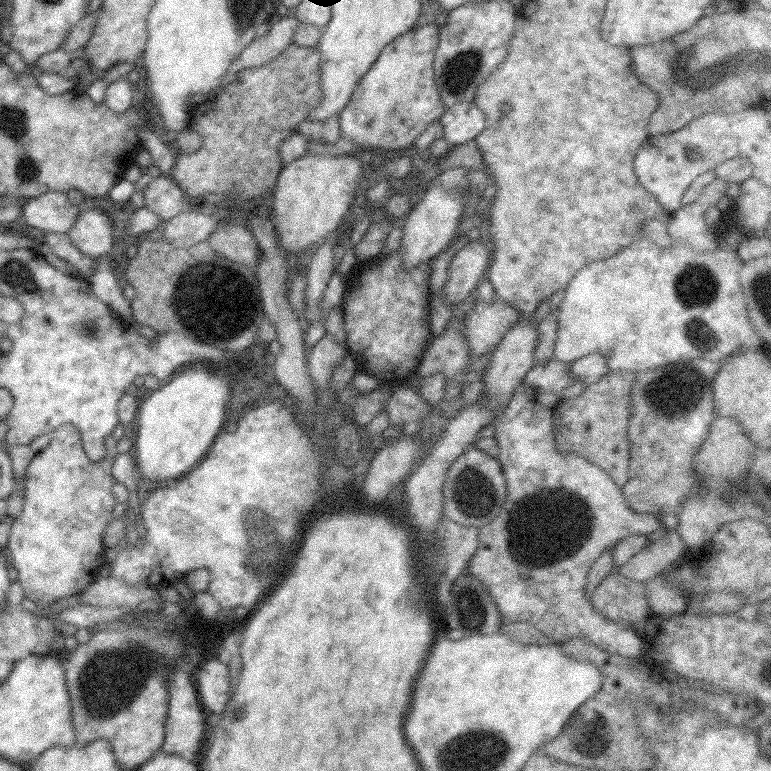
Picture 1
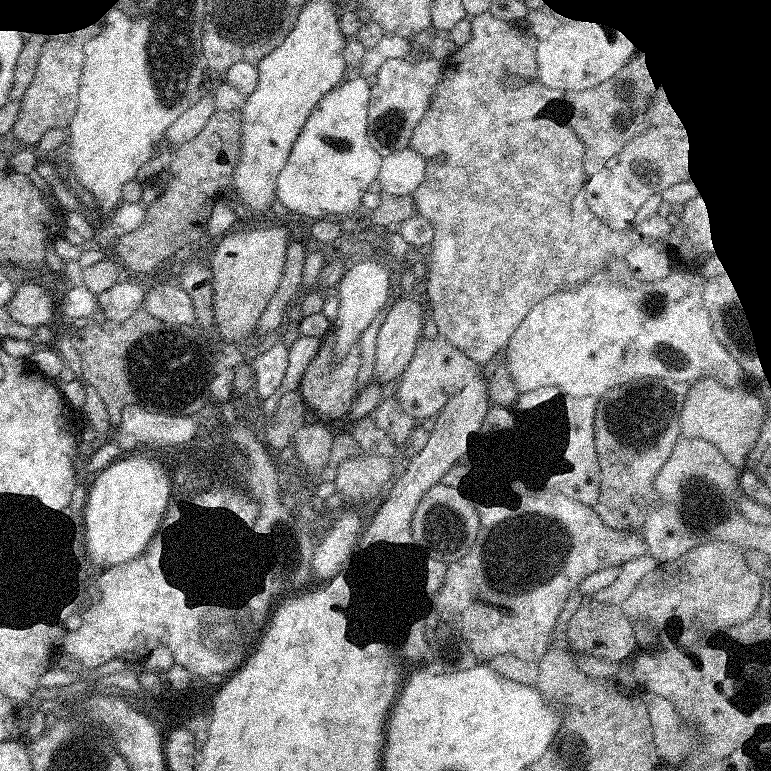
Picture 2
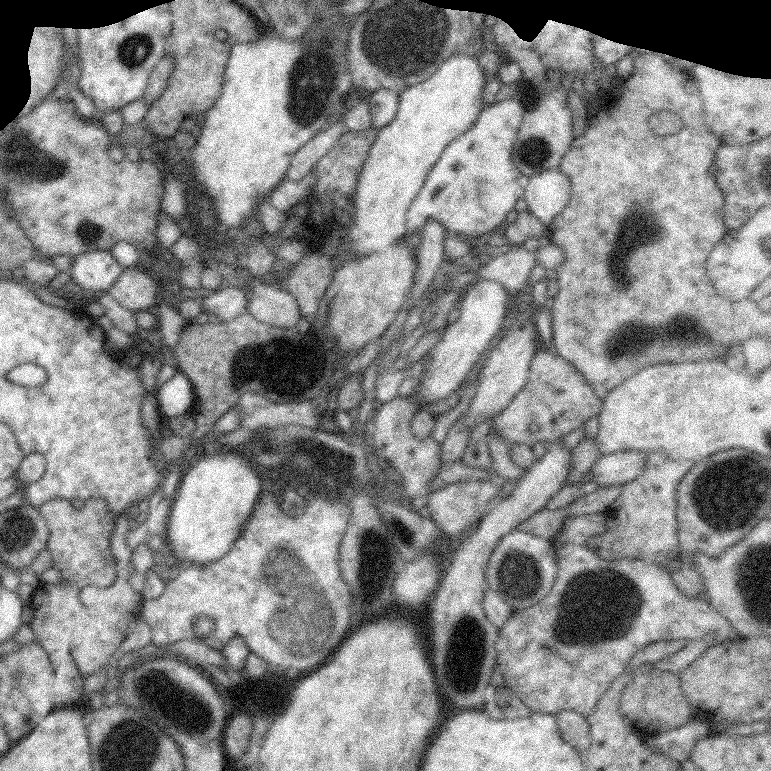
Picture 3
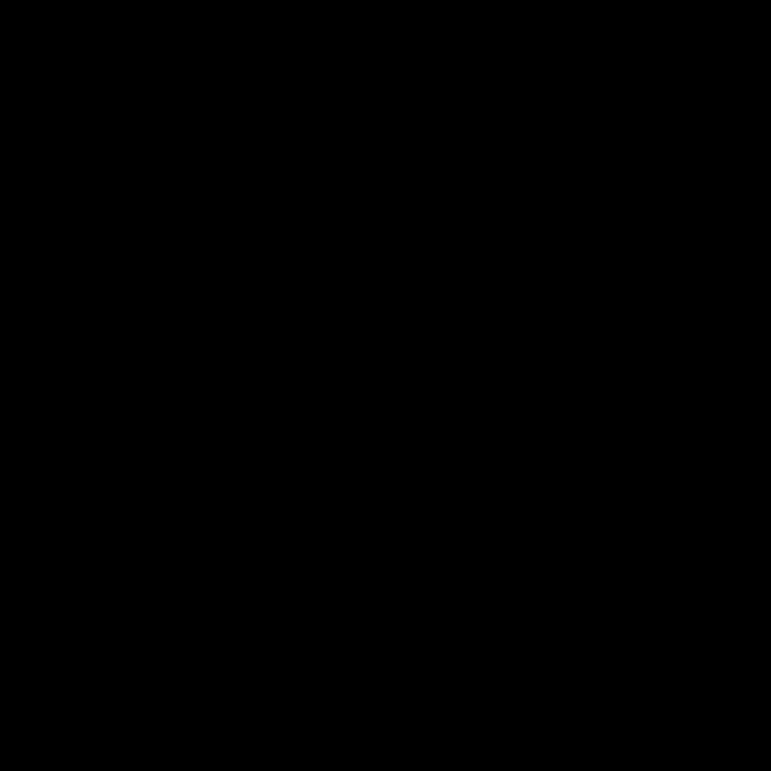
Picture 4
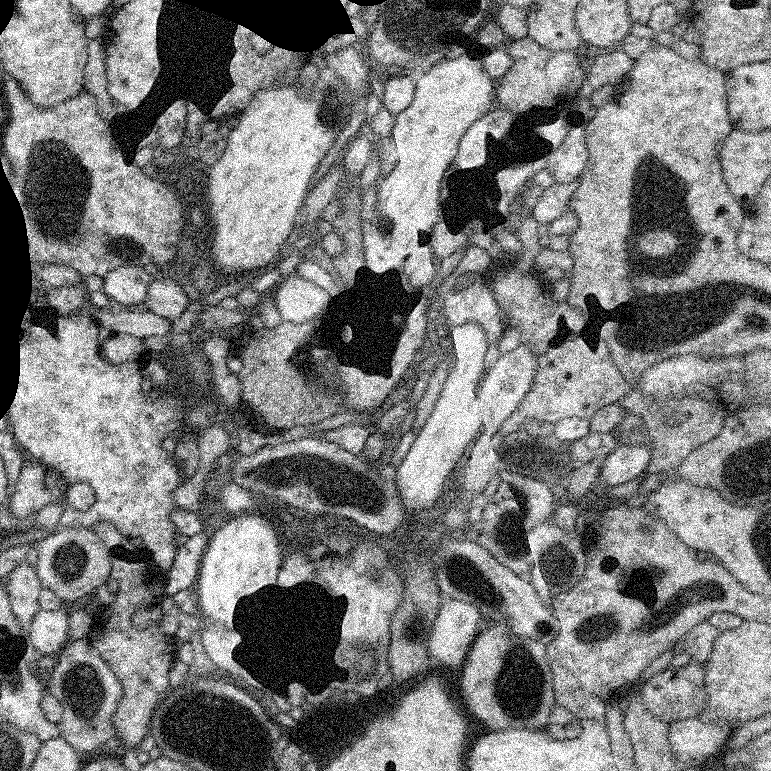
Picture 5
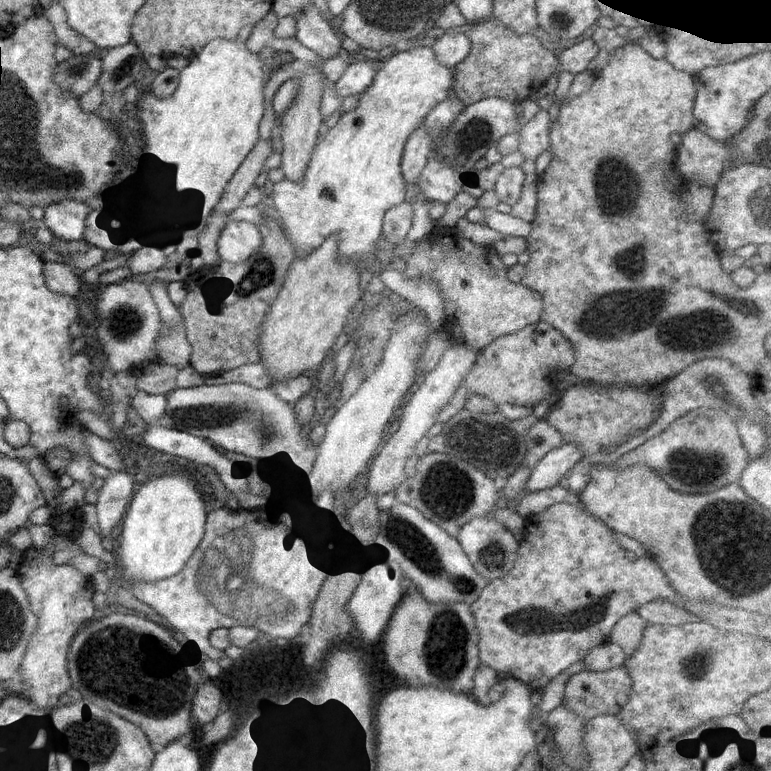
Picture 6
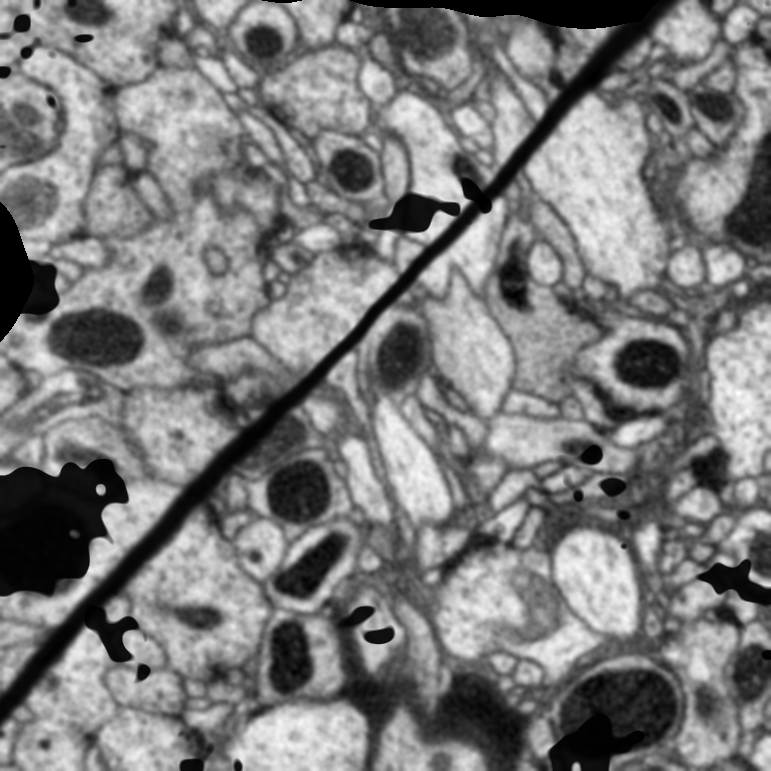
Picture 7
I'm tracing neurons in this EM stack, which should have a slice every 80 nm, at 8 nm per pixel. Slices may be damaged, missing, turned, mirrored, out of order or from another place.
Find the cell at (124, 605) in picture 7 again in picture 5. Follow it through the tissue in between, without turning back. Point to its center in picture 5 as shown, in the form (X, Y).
(698, 642)

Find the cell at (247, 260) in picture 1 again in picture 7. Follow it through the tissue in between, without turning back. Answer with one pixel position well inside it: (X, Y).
(543, 263)

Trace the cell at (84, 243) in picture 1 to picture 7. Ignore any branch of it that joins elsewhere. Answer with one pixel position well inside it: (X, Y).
(685, 268)

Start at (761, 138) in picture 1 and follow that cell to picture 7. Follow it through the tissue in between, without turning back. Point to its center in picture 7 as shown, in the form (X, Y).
(43, 199)

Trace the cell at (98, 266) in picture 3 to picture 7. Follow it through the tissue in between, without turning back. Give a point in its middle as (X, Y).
(723, 265)

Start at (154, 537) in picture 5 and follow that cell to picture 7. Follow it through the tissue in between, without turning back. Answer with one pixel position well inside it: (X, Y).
(758, 388)

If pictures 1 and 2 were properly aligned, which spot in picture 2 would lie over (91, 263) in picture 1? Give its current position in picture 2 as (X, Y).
(39, 338)

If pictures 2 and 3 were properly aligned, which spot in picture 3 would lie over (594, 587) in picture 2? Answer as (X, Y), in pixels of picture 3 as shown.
(661, 652)

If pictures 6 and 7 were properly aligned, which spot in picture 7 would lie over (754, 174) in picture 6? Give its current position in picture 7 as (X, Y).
(50, 173)

